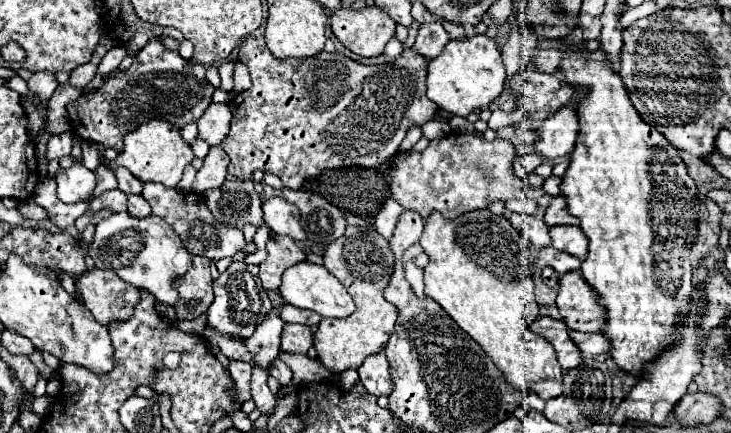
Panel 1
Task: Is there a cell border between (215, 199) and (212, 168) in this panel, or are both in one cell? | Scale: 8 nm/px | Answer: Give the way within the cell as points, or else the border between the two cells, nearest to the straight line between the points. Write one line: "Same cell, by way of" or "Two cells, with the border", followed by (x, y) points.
Two cells, with the border (201, 194), (205, 193), (207, 190), (221, 188), (221, 186), (226, 182), (226, 180)

